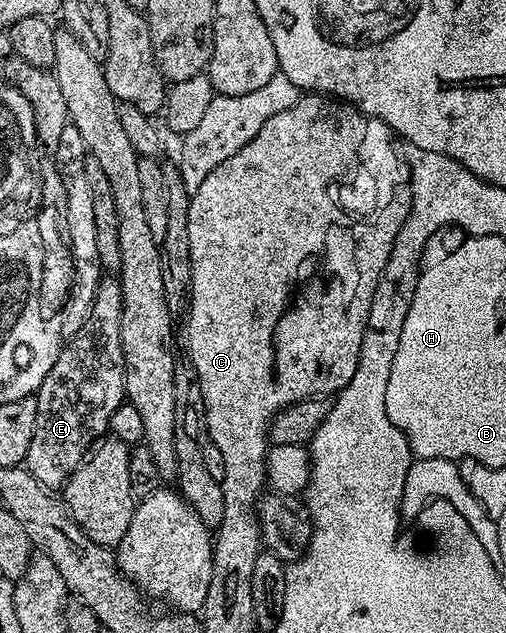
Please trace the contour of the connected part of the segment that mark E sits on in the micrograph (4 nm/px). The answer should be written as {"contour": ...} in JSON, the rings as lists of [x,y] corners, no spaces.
{"contour":[[[102,276],[87,323],[62,344],[55,367],[47,371],[36,391],[35,431],[23,465],[45,489],[57,491],[64,486],[90,450],[109,433],[111,415],[126,404],[122,319],[121,278]]]}

